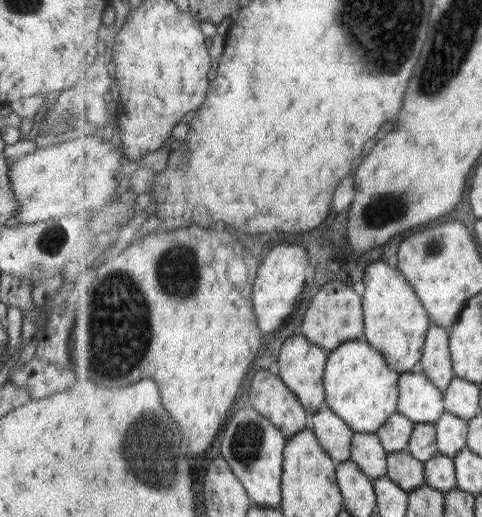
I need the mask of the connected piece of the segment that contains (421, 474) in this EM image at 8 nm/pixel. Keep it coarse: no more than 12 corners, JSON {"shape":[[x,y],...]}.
{"shape":[[390,453],[388,475],[408,491],[428,484],[426,462]]}

